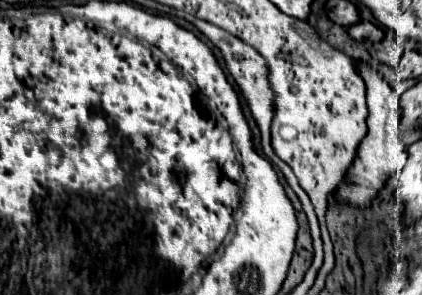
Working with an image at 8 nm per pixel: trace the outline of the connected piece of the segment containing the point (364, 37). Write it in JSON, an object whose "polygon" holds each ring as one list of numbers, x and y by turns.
{"polygon":[[357,22,353,26,347,28,347,34,353,38,353,40,359,40,359,42,379,42,383,38,383,32,371,24,371,22]]}

